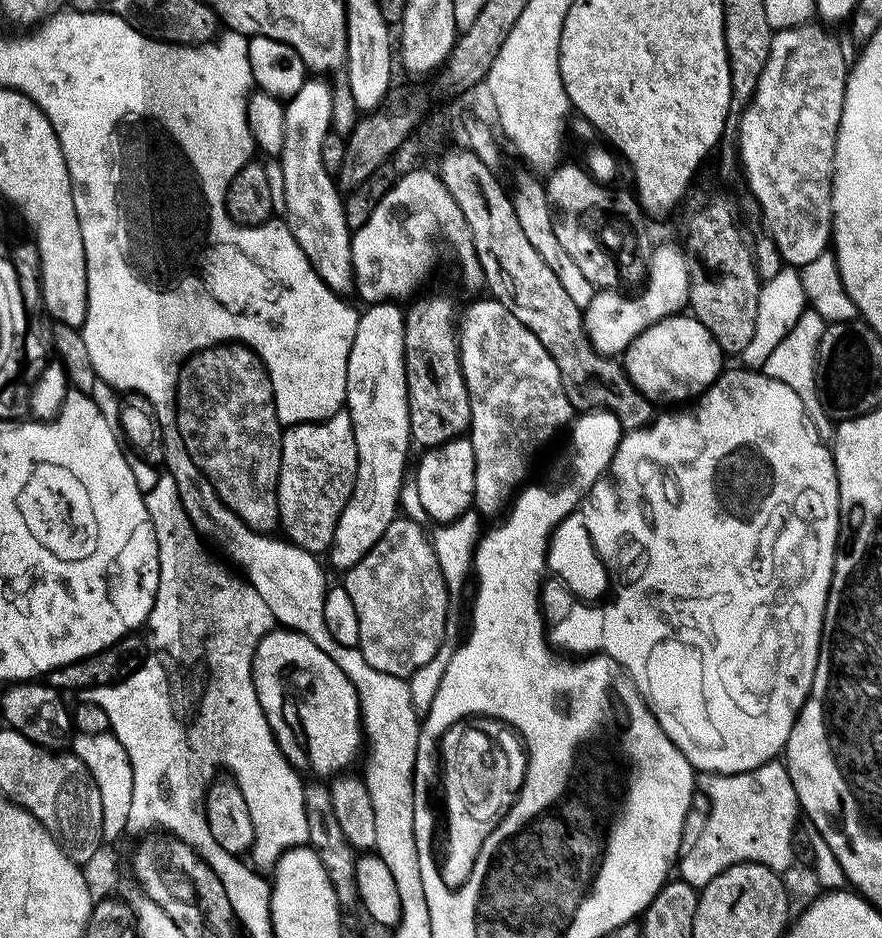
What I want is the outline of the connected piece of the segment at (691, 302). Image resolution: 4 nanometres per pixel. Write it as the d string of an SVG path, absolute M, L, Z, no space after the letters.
M696 264L696 280L688 280L688 308L706 330L718 342L721 352L725 354L742 354L750 337L754 334L754 320L758 318L758 294L761 279L756 272L748 272L744 268L744 276L740 280L720 280L720 276L708 276L708 280L700 280L700 264Z

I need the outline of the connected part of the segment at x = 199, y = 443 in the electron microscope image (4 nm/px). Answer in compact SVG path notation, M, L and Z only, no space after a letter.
M235 342L203 348L202 351L195 352L195 354L189 356L188 359L180 365L180 374L176 378L176 425L178 426L178 434L182 438L182 442L190 454L190 458L196 463L201 474L208 479L210 486L214 486L214 490L222 503L224 503L231 512L238 514L238 518L242 518L242 522L246 522L246 526L250 526L255 532L263 532L265 534L271 533L273 531L272 527L274 529L277 527L280 518L278 502L276 501L276 487L280 481L282 425L280 419L276 416L276 406L272 402L272 383L268 377L268 370L264 367L259 356L257 356L251 348Z

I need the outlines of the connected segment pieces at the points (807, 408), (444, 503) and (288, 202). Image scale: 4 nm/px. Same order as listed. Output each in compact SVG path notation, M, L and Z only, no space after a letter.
M811 310L804 311L802 318L798 318L798 322L794 322L794 330L790 330L790 334L786 334L786 338L782 338L782 342L778 342L778 346L771 352L770 358L766 358L762 371L765 376L774 378L778 382L786 382L786 386L790 386L790 390L794 390L794 394L798 394L798 398L802 398L804 413L810 418L814 430L818 430L823 441L830 442L836 436L836 424L832 417L824 411L816 389L816 351L820 348L820 339L825 327L826 321L818 313Z
M461 438L427 449L423 455L416 468L416 496L437 525L450 524L474 504L474 446L471 439Z
M305 79L304 84L287 101L284 109L284 137L278 161L282 172L282 198L288 211L286 223L310 266L326 282L330 291L351 293L352 232L344 213L341 189L333 173L322 162L322 142L333 131L334 95L324 80Z

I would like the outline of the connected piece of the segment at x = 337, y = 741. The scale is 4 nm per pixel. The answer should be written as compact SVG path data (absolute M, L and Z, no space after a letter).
M273 627L256 647L252 681L276 744L293 768L331 778L343 773L356 751L361 751L358 694L330 654L318 650L310 638L288 628Z

